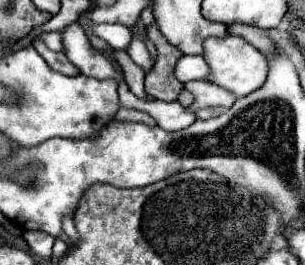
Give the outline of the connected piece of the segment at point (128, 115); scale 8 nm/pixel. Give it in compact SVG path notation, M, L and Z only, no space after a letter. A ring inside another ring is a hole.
M120 107L114 119L120 121L140 121L149 126L156 125L156 121L148 113L137 112L135 109L127 109L125 107Z

